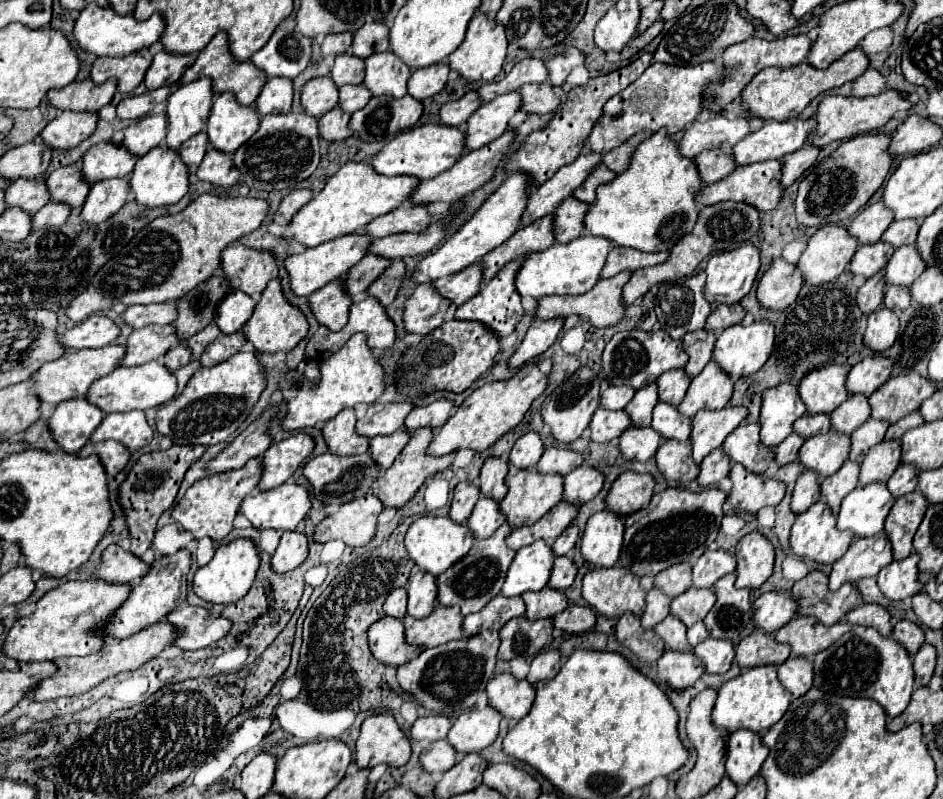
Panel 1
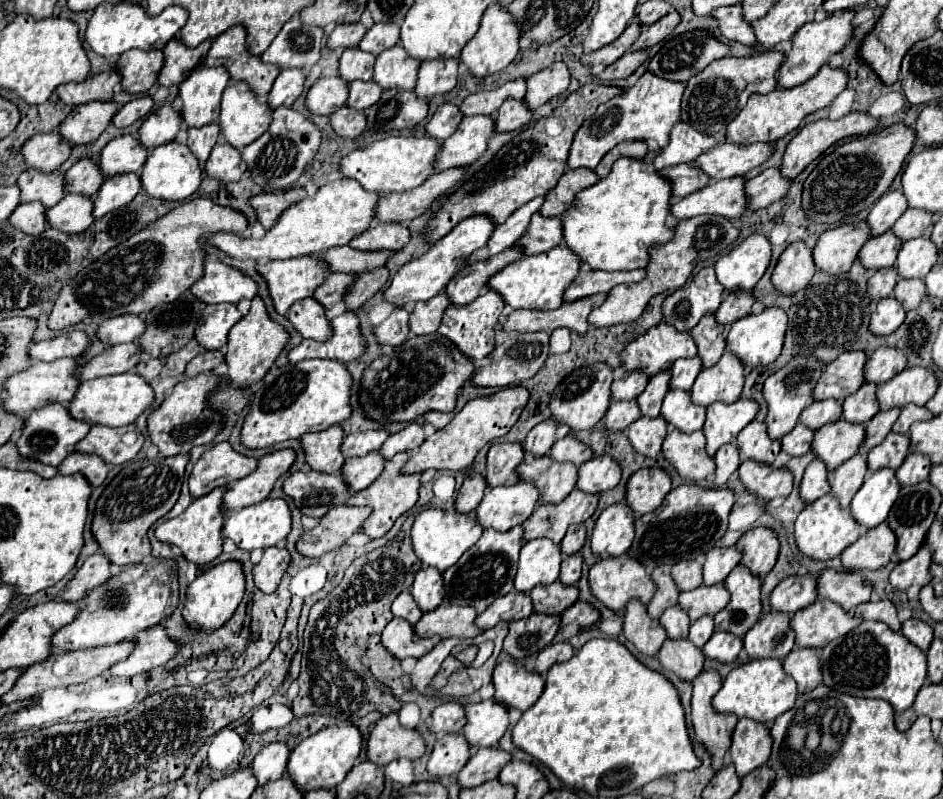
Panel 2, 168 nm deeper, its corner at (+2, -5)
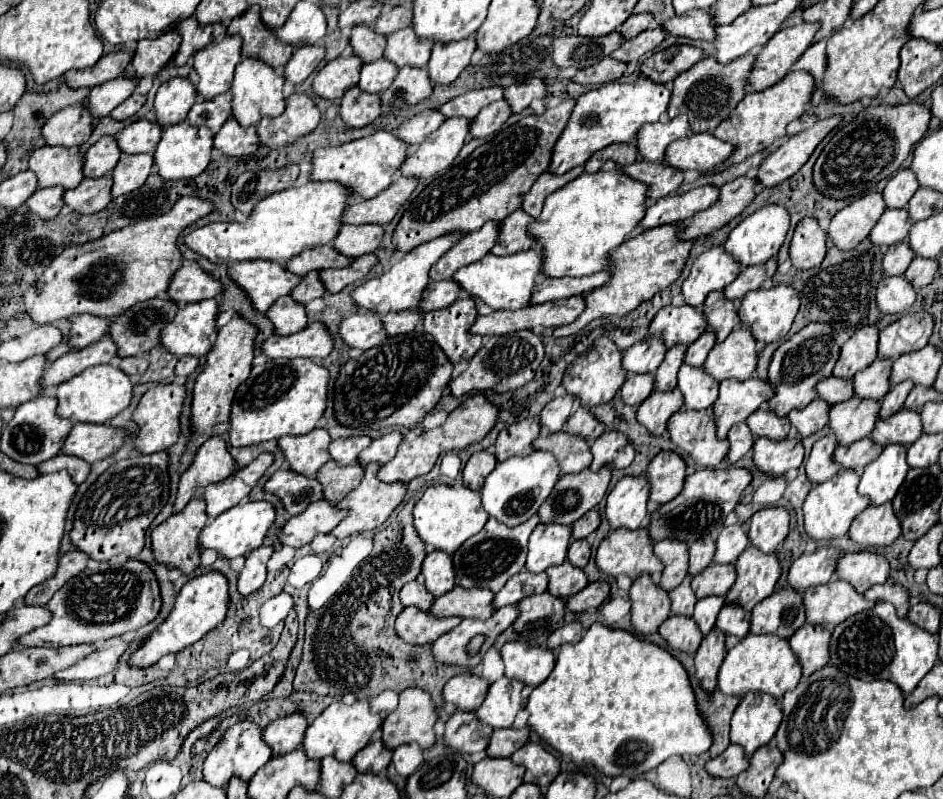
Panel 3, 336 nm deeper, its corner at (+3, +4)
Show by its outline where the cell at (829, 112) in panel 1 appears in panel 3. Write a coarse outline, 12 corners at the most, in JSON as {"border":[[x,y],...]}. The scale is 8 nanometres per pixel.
{"border":[[841,115],[817,121],[759,167],[765,187],[795,175]]}

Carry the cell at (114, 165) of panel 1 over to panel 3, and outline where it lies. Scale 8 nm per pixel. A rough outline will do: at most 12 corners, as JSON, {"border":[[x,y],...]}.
{"border":[[139,119],[117,133],[121,153],[151,153],[161,127]]}

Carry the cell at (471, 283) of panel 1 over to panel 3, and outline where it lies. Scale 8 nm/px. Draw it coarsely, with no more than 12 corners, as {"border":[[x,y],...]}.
{"border":[[419,309],[383,315],[387,335],[409,333],[423,319]]}

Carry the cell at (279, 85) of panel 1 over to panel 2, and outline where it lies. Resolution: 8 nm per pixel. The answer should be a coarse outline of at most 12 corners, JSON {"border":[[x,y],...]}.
{"border":[[300,68],[282,70],[268,94],[272,108],[292,106],[304,90]]}

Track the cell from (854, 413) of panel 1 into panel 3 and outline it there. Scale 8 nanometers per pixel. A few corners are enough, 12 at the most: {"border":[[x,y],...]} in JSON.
{"border":[[875,359],[853,377],[855,395],[881,401],[891,361]]}

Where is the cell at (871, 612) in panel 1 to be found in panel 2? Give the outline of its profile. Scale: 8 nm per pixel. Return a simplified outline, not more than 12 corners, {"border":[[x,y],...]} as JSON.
{"border":[[890,600],[864,602],[854,610],[856,618],[886,622],[900,630],[896,606]]}

